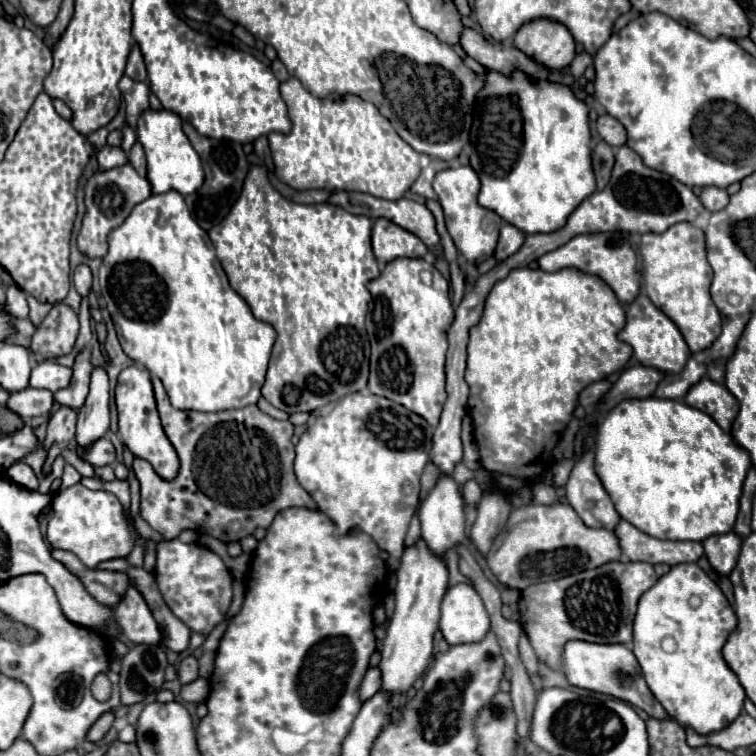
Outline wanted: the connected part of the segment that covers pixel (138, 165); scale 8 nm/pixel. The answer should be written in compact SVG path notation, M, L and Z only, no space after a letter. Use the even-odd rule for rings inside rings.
M139 142L133 144L131 152L129 152L129 164L139 172L139 176L147 174L147 164L145 164L145 156L143 156L143 148Z

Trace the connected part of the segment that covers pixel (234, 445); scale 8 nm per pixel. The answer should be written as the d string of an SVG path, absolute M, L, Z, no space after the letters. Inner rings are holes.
M153 376L155 398L165 398L165 432L171 444L175 446L181 468L175 480L161 480L155 470L141 458L135 458L135 474L141 484L141 516L147 524L157 530L165 540L173 540L181 530L195 530L199 534L209 534L219 538L221 542L239 542L241 538L253 534L255 528L269 528L271 520L277 512L293 506L315 510L315 500L301 488L293 472L295 450L291 444L293 426L287 420L275 420L263 414L257 406L245 406L239 410L223 410L223 412L193 412L193 410L177 410L169 404L169 396L157 376Z

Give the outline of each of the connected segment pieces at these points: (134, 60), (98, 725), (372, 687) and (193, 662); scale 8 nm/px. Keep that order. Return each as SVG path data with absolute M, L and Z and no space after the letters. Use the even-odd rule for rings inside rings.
M133 46L131 54L129 54L125 74L135 82L145 82L147 80L147 70L145 70L145 64L143 64L143 58L141 58L141 52L139 52L137 46Z
M107 712L107 714L103 714L91 728L89 728L89 732L87 732L87 740L91 740L91 742L99 742L107 732L109 732L109 728L111 728L111 724L113 724L113 712Z
M371 666L361 684L361 700L371 698L379 688L381 688L381 670L377 666Z
M193 656L183 658L183 660L181 660L181 664L179 664L179 670L177 670L177 676L179 676L179 680L181 680L183 684L189 684L189 682L197 680L197 678L199 678L197 658L193 658Z

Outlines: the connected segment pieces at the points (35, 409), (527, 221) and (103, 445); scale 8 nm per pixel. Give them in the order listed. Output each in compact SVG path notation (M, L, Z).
M25 388L21 392L15 392L7 400L7 408L15 412L19 418L27 420L33 416L47 414L53 404L53 394L47 390L37 390L37 388Z
M489 70L483 80L485 88L477 96L479 130L471 134L469 148L471 168L481 180L479 204L499 214L523 234L549 234L563 228L569 214L596 190L587 106L575 98L571 88L563 88L563 84L547 84L547 80L533 82L527 80L523 72L503 76Z
M99 438L87 452L79 452L79 456L93 466L107 466L115 462L115 448L107 438Z

